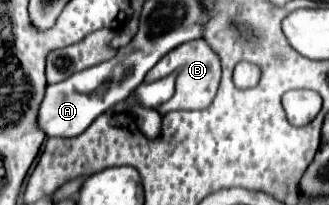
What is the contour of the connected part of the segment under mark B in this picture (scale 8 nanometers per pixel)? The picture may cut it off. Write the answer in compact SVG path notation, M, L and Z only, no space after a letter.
M190 40L186 44L180 44L178 48L172 48L170 54L164 56L164 60L158 60L158 64L146 74L144 82L156 82L170 74L176 74L176 96L158 106L160 114L172 110L204 110L212 104L220 84L220 62L212 48L204 44L204 40Z

